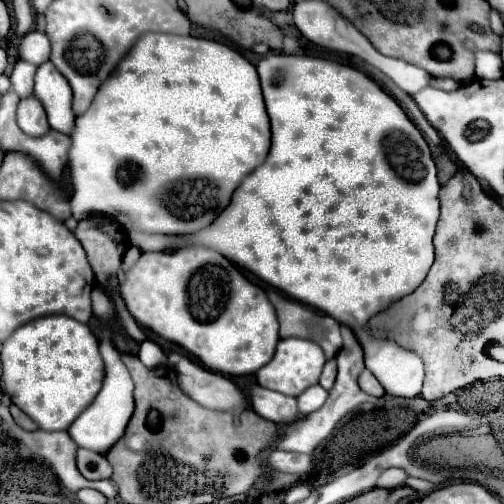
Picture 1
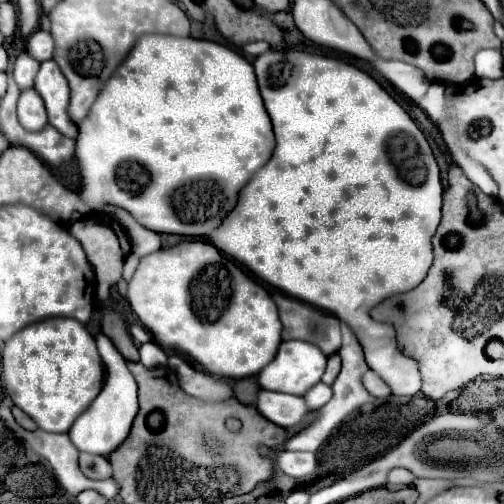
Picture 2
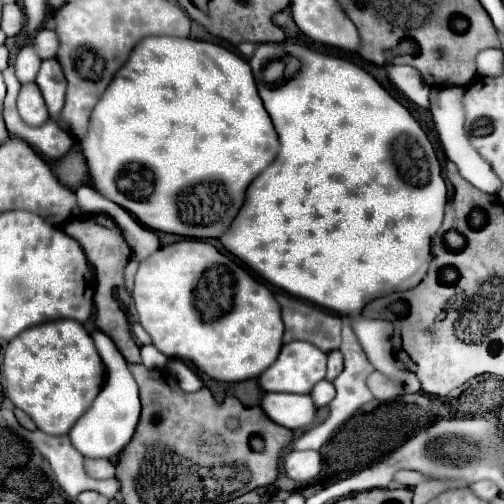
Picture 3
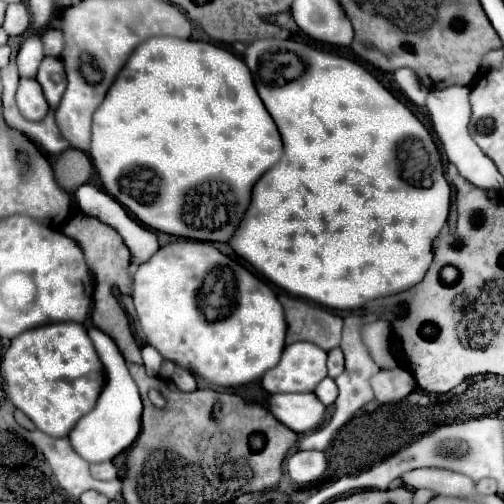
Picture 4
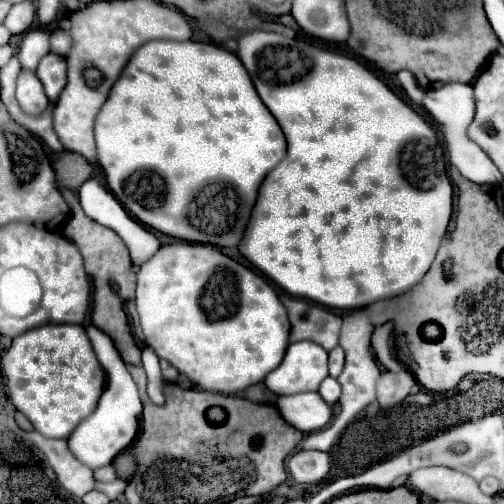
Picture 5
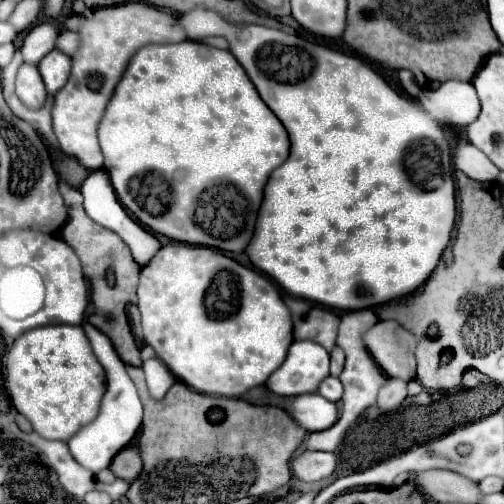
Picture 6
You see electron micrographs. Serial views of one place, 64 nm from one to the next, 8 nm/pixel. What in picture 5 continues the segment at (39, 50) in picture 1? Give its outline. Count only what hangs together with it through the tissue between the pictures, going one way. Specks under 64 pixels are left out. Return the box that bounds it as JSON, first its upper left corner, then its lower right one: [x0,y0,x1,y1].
[52,30,72,56]

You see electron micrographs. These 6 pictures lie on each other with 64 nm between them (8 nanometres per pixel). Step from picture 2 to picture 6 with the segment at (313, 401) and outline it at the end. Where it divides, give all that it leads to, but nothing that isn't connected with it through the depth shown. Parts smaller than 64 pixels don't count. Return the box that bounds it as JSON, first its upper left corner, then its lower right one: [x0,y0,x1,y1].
[318,376,342,402]

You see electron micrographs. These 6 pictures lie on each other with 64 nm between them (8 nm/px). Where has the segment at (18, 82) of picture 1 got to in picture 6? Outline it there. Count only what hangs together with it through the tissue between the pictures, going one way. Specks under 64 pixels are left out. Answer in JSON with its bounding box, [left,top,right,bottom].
[22,18,60,64]

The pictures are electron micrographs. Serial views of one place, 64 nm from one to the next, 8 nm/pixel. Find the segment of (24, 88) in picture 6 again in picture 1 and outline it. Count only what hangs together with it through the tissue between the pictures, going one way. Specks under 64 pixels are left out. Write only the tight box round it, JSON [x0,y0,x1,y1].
[18,96,50,136]

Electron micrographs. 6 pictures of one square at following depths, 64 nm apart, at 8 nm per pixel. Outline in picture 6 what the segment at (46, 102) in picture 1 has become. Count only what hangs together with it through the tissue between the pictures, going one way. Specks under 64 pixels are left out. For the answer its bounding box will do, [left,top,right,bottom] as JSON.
[38,50,72,94]

